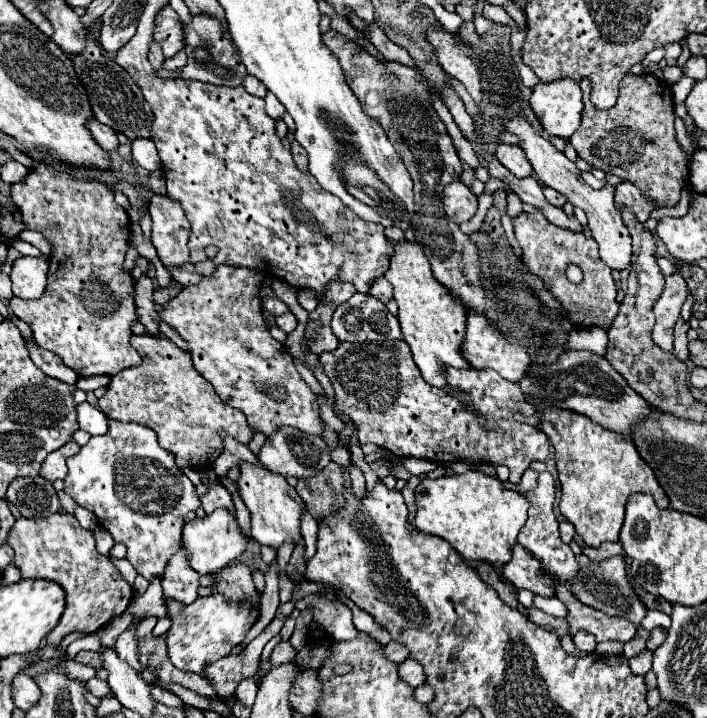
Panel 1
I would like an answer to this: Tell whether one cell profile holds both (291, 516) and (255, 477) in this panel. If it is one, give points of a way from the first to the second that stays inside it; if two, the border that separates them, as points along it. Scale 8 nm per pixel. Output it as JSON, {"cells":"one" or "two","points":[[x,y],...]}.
{"cells":"one","points":[[275,496],[265,498]]}

